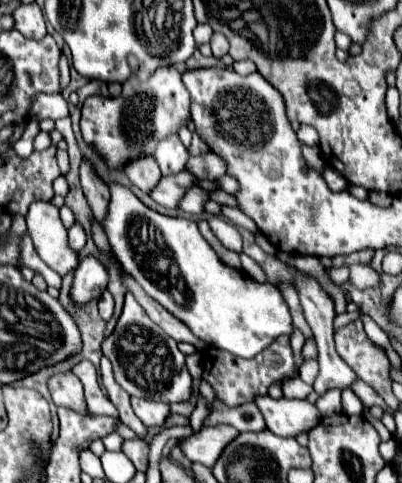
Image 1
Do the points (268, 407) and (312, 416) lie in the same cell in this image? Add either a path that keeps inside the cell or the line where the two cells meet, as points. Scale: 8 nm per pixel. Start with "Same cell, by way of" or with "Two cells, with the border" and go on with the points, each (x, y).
Same cell, by way of (309, 415)

